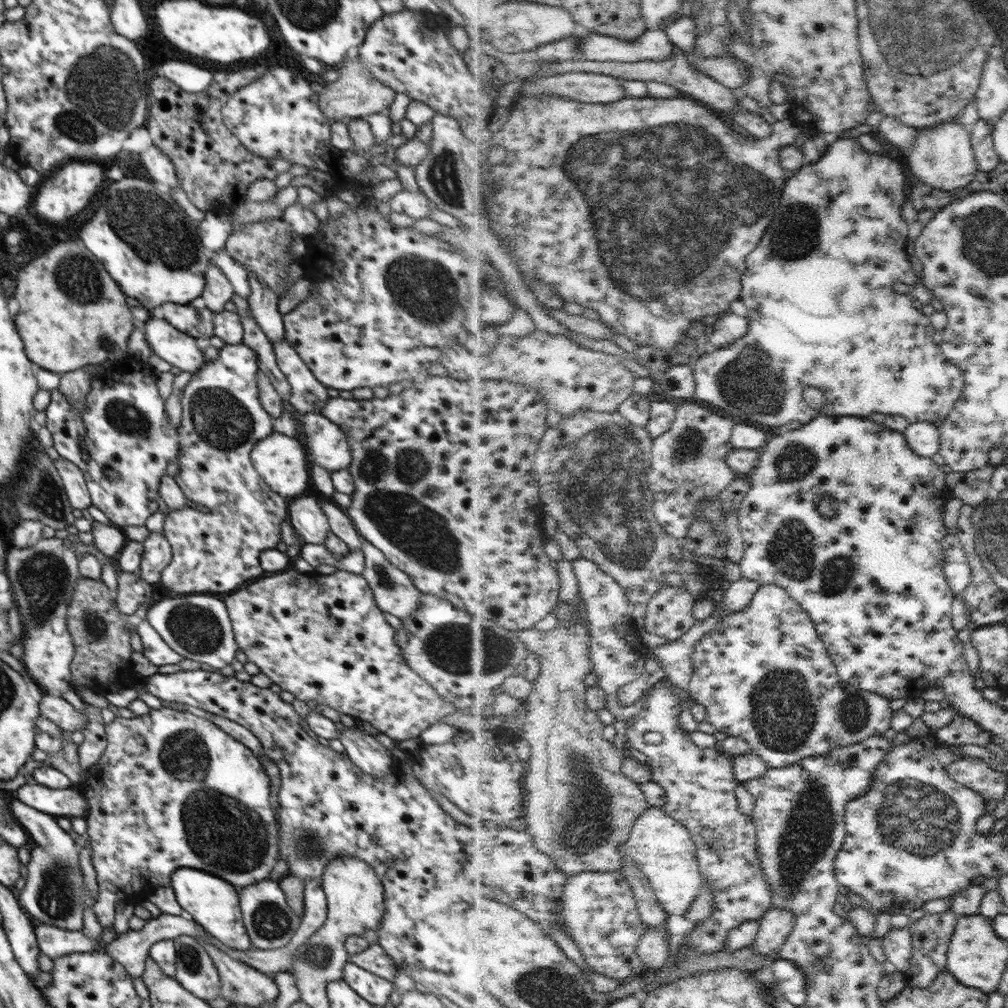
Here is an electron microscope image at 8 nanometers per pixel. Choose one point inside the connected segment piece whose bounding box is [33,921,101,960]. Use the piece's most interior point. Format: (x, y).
(54, 942)

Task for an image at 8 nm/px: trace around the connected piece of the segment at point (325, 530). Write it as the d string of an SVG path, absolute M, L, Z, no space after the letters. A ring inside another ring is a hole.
M296 497L288 507L287 520L306 543L323 544L331 532L317 498Z

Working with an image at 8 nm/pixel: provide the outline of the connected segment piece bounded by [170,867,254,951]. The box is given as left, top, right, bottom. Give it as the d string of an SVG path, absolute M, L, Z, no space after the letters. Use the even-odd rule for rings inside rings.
M178 867L172 873L170 885L174 889L178 904L186 915L204 928L210 936L214 936L216 940L220 940L222 944L234 950L243 951L254 948L242 922L243 916L238 906L238 893L232 884L195 868Z

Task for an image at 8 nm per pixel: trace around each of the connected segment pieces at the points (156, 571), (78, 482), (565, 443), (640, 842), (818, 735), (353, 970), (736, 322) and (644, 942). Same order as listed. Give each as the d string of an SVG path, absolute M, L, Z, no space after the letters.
M150 532L143 546L140 578L152 585L160 580L161 572L170 564L173 555L172 548L163 532Z
M59 457L54 464L62 479L67 498L72 508L78 510L92 506L91 497L82 470L70 460Z
M619 410L614 413L600 411L585 411L577 413L574 417L566 417L561 420L555 429L550 427L546 436L543 438L542 450L539 451L536 468L539 470L539 481L541 486L541 496L543 497L544 512L552 514L558 519L559 525L566 531L576 542L583 552L583 556L596 561L602 565L604 570L614 575L626 589L628 598L632 604L645 604L648 607L650 600L666 588L668 584L668 572L681 571L680 566L684 564L684 547L680 546L678 537L664 530L664 525L659 521L656 514L656 494L652 489L651 474L653 461L653 447L655 446L655 436L652 435L648 427L634 424L632 420L624 416Z
M651 806L636 822L626 846L629 855L650 878L669 914L686 916L705 883L699 844L688 826L670 816L666 808Z
M721 578L711 583L707 597L716 600L714 615L722 618L724 625L706 634L693 656L691 698L706 706L708 722L718 731L744 737L752 745L752 751L762 756L771 768L784 768L815 755L828 755L839 747L860 744L872 736L882 736L893 728L895 711L891 700L879 693L849 686L840 676L811 613L787 588L764 584L745 611L730 613L722 602L726 600L731 583Z
M345 960L342 979L358 996L362 996L373 1006L384 1006L394 990L390 980L371 974L349 960Z
M728 312L714 325L711 342L714 348L722 349L742 341L750 332L751 320L746 316Z
M668 924L662 928L649 930L639 942L639 954L645 964L656 971L660 971L670 960L670 929Z

